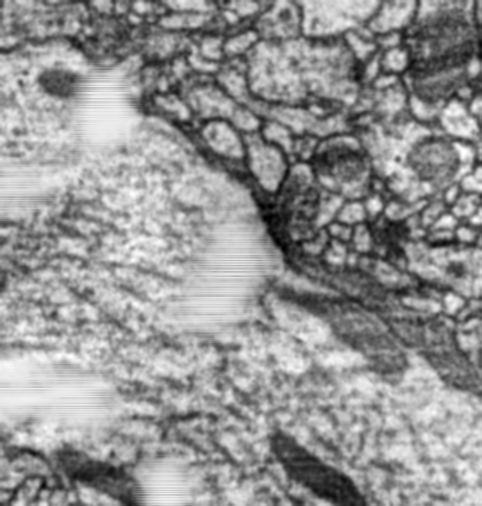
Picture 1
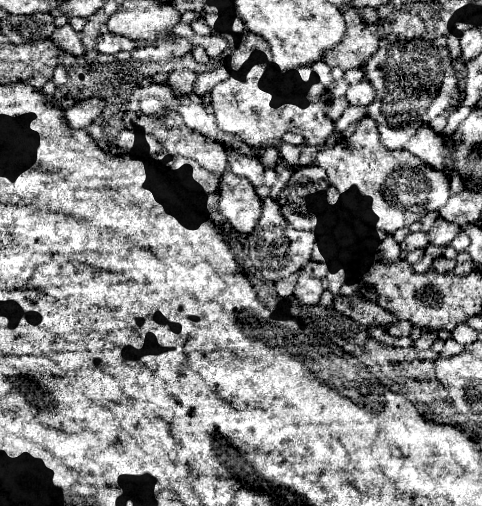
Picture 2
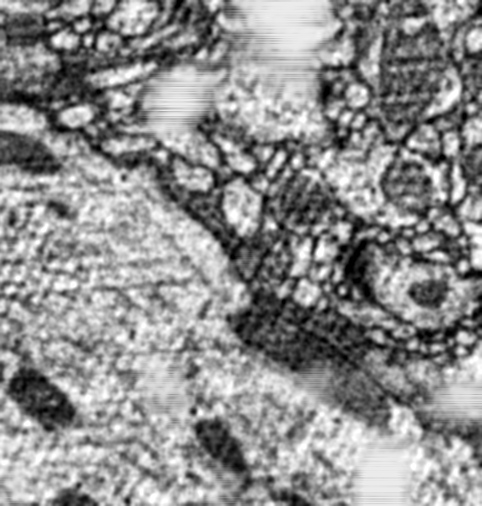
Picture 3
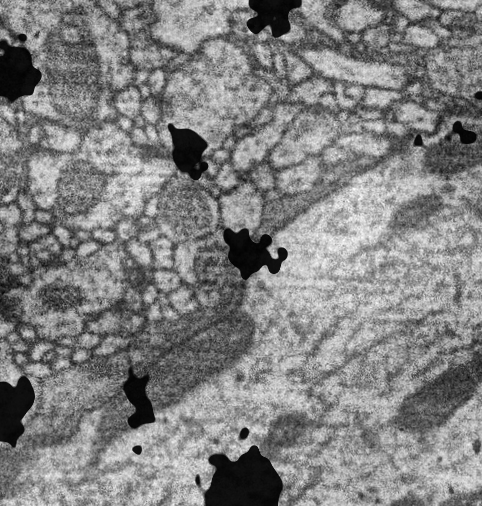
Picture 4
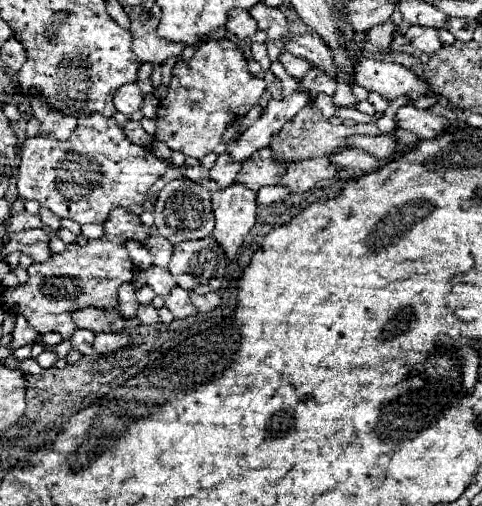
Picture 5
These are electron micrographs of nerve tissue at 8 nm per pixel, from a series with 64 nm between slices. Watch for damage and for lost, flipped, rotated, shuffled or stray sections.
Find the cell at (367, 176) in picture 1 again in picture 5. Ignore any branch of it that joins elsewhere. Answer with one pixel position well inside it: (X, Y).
(183, 212)

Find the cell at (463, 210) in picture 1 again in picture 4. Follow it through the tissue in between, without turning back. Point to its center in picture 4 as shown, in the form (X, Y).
(31, 233)

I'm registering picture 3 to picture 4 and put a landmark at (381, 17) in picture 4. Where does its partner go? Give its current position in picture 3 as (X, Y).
(100, 19)

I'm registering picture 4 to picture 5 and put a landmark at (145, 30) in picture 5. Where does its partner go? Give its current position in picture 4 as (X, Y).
(145, 34)

